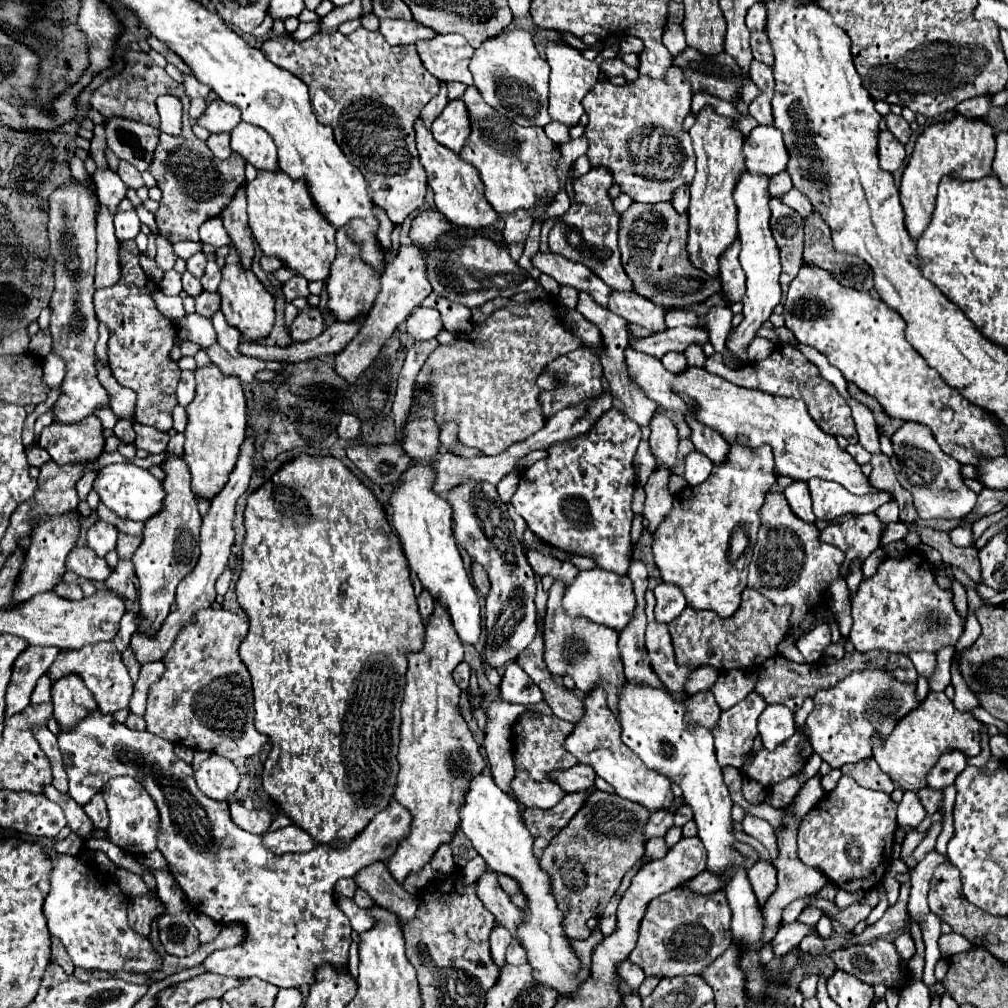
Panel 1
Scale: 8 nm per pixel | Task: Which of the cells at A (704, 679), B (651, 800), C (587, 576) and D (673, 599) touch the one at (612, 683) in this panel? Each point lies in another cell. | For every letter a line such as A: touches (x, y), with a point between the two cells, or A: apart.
A: apart
B: touches (605, 695)
C: touches (583, 616)
D: apart

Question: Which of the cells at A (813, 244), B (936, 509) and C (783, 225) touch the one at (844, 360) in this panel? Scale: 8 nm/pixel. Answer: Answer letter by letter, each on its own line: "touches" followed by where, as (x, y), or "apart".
A: touches (835, 279)
B: touches (935, 440)
C: touches (795, 276)

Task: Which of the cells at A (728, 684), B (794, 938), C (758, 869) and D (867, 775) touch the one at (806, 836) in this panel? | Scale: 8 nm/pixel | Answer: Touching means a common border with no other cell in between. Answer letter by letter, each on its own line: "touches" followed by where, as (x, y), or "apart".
A: apart
B: apart
C: apart
D: touches (864, 787)

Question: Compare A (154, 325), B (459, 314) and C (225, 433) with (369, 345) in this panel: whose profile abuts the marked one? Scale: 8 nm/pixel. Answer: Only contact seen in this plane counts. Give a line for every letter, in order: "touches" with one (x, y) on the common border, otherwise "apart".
A: apart
B: touches (425, 297)
C: apart

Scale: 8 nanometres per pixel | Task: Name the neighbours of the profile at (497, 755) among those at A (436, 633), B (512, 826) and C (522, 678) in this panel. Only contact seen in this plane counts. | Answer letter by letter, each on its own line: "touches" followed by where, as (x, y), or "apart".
A: touches (485, 757)
B: touches (498, 785)
C: touches (511, 701)

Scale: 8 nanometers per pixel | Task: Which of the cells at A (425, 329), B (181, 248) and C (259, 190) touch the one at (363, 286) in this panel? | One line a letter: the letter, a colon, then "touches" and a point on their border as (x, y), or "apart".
A: apart
B: apart
C: touches (334, 257)

